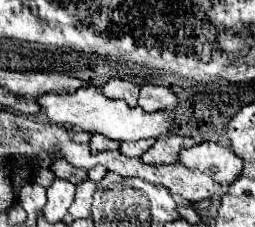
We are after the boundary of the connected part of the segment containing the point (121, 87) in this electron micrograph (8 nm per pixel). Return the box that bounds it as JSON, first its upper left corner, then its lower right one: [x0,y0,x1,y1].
[103,78,139,108]

